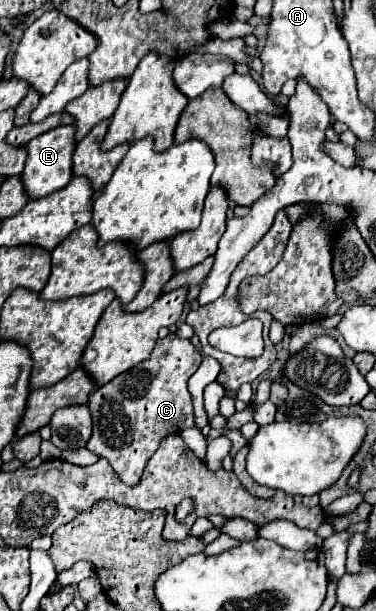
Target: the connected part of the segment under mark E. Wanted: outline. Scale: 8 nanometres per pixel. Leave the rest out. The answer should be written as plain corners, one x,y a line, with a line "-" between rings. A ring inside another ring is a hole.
56,127
44,135
38,135
30,139
24,145
28,157
26,157
26,167
22,171
22,183
26,189
28,199
42,199
70,183
70,153
74,153
74,127

